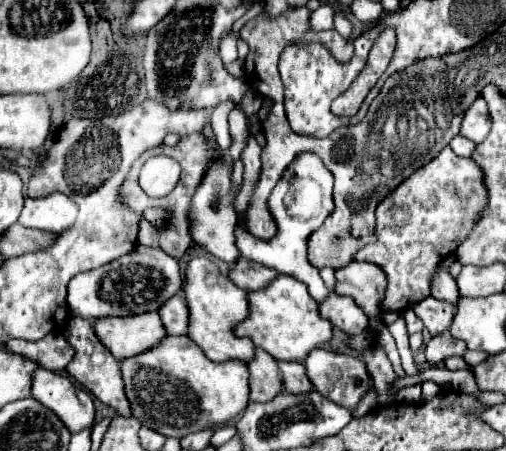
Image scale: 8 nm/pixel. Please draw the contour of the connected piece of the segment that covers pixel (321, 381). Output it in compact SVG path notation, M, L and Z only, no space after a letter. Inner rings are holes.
M318 348L314 350L314 354L310 354L310 358L306 358L306 370L308 370L310 382L314 384L314 390L318 390L324 398L344 408L356 408L362 396L372 388L372 376L368 374L366 364L356 356L336 354L336 352Z

